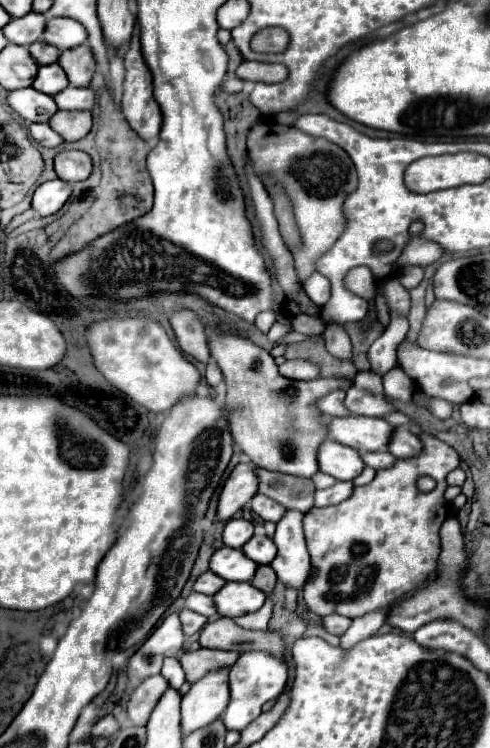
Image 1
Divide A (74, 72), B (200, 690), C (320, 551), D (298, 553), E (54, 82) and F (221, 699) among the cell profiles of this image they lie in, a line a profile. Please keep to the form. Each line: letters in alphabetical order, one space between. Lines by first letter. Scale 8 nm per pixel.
A
B F
C
D
E

